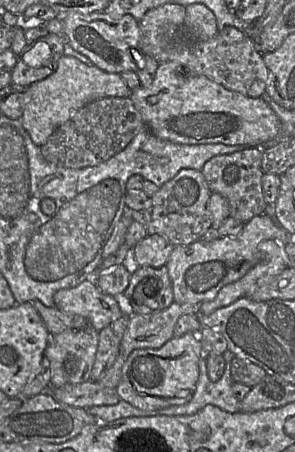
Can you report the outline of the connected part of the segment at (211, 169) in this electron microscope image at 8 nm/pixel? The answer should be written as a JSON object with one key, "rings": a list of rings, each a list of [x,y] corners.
{"rings":[[[248,147],[231,154],[223,154],[209,159],[202,168],[204,178],[212,193],[222,195],[228,202],[230,217],[247,223],[254,216],[265,213],[267,203],[263,197],[261,168],[263,150]]]}

